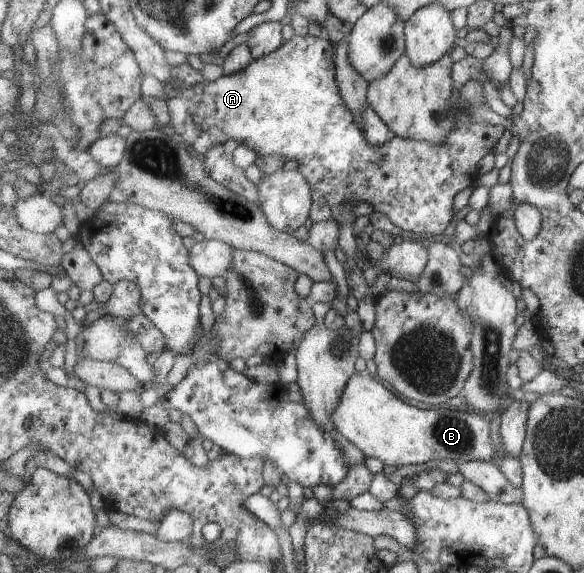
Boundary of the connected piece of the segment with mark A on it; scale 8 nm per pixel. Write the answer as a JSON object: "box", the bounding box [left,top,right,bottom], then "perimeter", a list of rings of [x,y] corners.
{"box":[163,34,506,235],"perimeter":[[[295,34],[267,57],[254,59],[243,71],[223,75],[215,81],[201,75],[187,62],[173,66],[173,75],[181,79],[183,85],[179,89],[169,83],[163,85],[167,93],[165,103],[173,115],[174,131],[191,143],[199,155],[205,155],[215,145],[233,140],[257,155],[277,155],[285,161],[297,161],[301,173],[311,184],[313,205],[310,220],[313,223],[333,219],[335,205],[366,201],[371,203],[374,211],[385,215],[403,231],[432,235],[445,233],[457,213],[455,197],[463,189],[473,187],[480,176],[478,169],[481,159],[489,153],[494,154],[506,127],[495,127],[489,123],[476,126],[469,122],[437,145],[395,136],[383,147],[375,147],[367,141],[366,133],[357,125],[355,115],[345,107],[345,99],[341,97],[341,89],[337,85],[335,59],[335,47],[324,35],[312,37],[309,34]]]}

